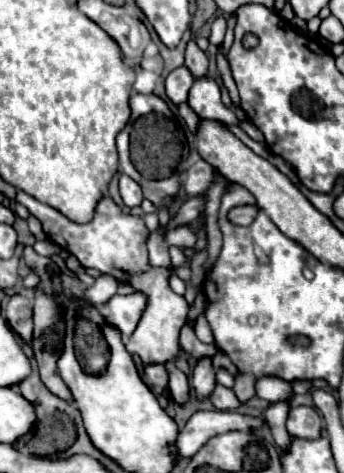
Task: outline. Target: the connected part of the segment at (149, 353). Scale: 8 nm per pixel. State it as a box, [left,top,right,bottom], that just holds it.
[16,190,188,362]

